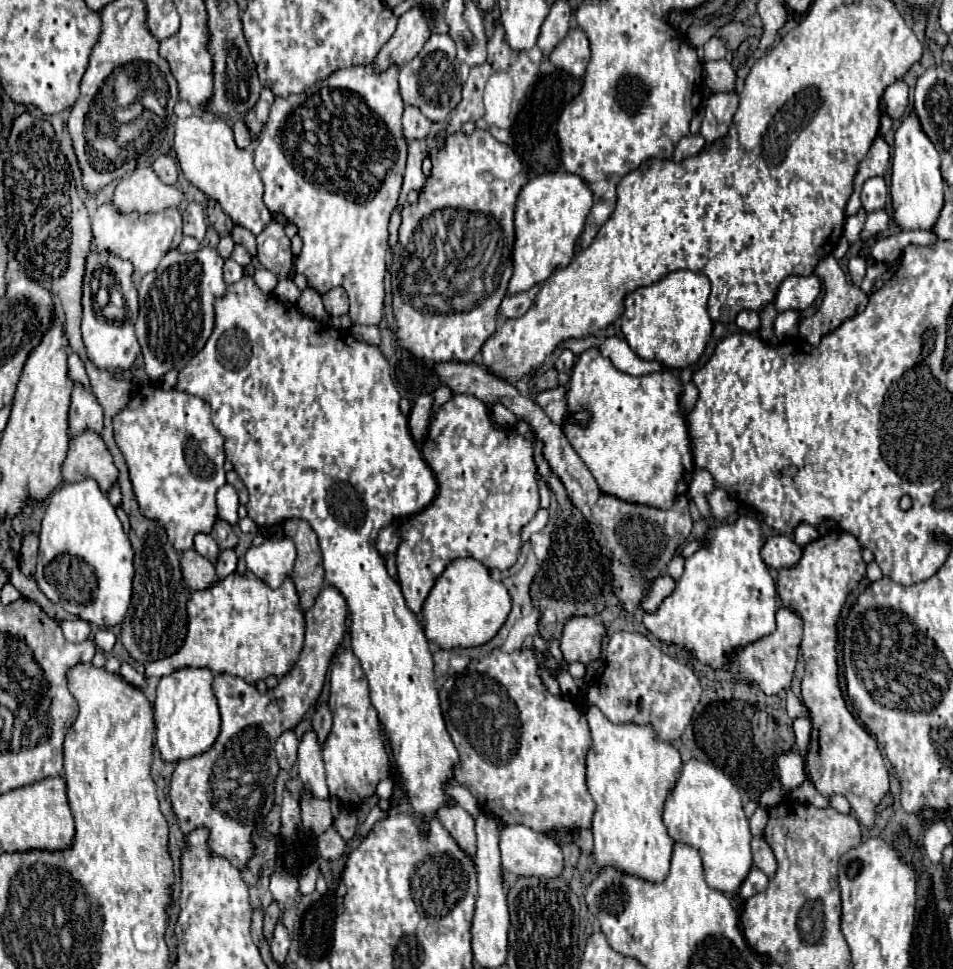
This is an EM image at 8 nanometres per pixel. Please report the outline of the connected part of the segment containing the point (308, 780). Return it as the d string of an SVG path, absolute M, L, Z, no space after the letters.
M314 732L304 734L298 748L298 776L304 784L304 788L314 796L328 800L328 786L326 786L326 772L324 772L324 760L322 750L318 744L318 738Z

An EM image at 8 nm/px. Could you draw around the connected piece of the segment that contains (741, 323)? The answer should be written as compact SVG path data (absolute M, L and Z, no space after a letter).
M742 310L736 318L736 324L738 324L738 328L742 328L746 332L756 332L760 328L760 316L752 310Z

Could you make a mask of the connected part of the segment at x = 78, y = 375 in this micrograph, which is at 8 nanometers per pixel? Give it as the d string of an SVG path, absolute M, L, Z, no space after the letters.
M74 352L68 356L68 376L70 376L70 380L72 380L74 384L82 384L82 386L88 390L88 376L86 376L86 370L84 370L80 358L78 358Z

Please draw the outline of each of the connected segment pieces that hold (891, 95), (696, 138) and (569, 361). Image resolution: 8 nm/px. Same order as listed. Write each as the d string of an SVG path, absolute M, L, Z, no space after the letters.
M904 82L890 84L884 92L884 100L910 100L908 98L908 84L904 84Z
M690 134L690 136L682 138L676 146L674 160L684 160L688 156L696 156L704 148L704 144L706 144L706 140L702 138L702 134Z
M562 350L562 354L558 356L558 360L556 360L556 364L554 364L554 368L558 370L558 372L572 372L572 366L574 366L574 354L572 354L572 350Z

